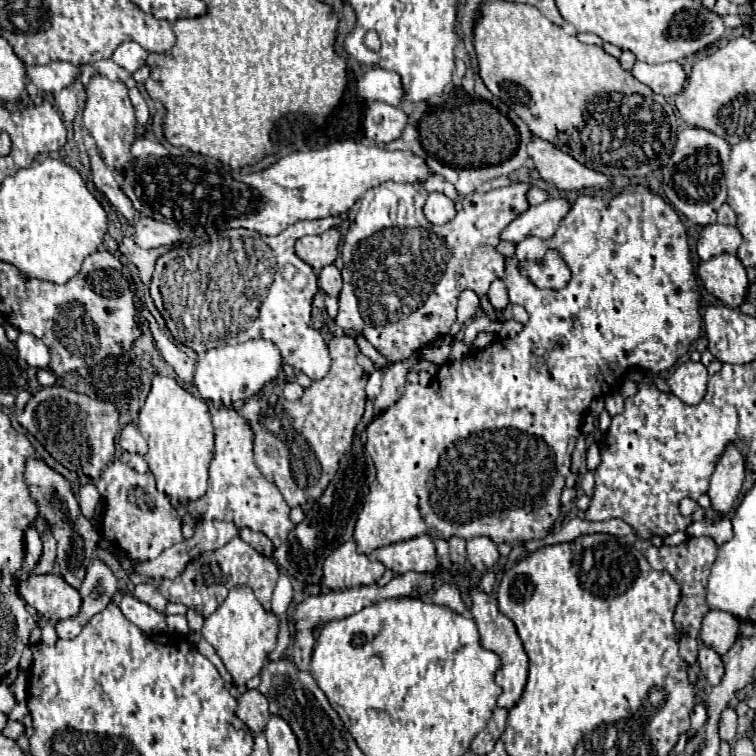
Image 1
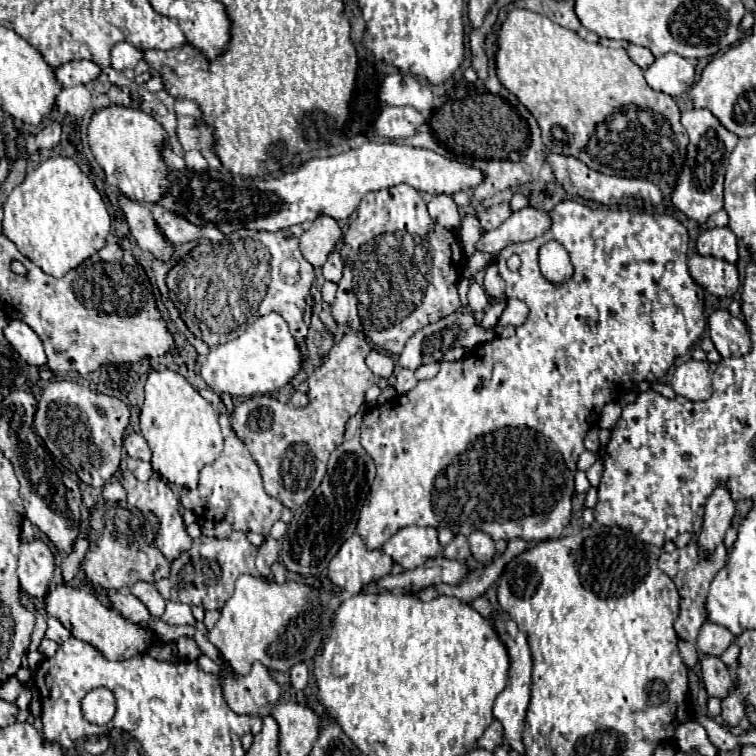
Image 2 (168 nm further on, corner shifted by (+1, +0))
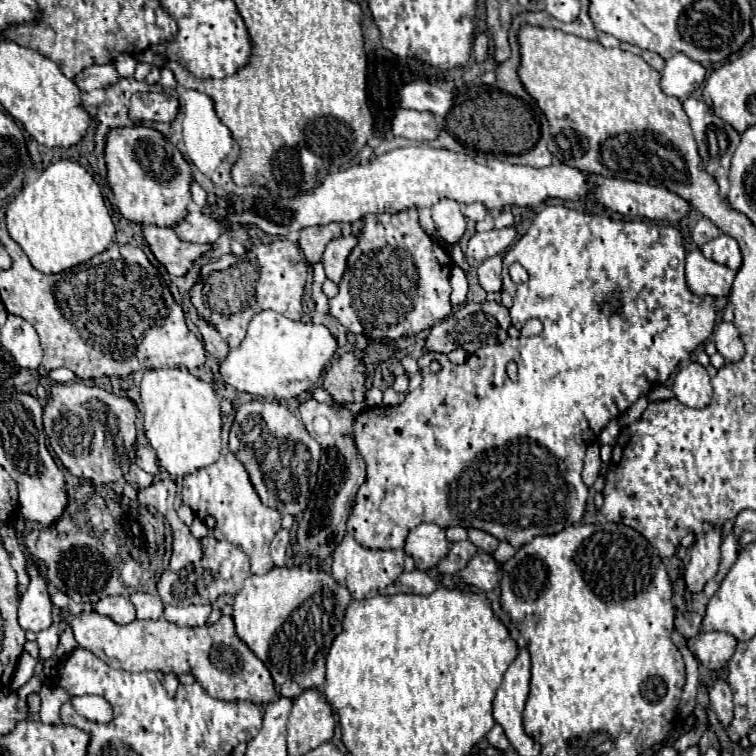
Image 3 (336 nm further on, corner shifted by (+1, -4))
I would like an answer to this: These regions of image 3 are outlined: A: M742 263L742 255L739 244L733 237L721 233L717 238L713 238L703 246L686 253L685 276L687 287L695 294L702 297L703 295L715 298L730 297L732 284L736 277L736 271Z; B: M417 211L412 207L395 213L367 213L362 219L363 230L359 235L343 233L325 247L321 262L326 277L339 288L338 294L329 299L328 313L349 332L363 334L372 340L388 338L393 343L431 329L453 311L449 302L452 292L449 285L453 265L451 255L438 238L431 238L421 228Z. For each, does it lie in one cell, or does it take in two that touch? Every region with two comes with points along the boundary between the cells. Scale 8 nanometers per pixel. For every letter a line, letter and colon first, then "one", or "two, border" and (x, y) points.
A: two, border (699, 248), (704, 257), (727, 265), (735, 271)
B: two, border (356, 235), (354, 246), (346, 257), (345, 269), (338, 284)

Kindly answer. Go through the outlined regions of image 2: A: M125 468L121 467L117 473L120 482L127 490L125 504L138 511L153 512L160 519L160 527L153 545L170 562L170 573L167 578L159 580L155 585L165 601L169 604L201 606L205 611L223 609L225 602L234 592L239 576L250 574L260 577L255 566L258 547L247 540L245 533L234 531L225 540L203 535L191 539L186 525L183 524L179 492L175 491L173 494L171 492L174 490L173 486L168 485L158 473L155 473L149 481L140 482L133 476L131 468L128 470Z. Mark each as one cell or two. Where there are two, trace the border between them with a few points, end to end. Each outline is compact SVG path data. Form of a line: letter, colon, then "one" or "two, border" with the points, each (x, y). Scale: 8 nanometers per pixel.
A: two, border (193, 539), (188, 550), (170, 563)

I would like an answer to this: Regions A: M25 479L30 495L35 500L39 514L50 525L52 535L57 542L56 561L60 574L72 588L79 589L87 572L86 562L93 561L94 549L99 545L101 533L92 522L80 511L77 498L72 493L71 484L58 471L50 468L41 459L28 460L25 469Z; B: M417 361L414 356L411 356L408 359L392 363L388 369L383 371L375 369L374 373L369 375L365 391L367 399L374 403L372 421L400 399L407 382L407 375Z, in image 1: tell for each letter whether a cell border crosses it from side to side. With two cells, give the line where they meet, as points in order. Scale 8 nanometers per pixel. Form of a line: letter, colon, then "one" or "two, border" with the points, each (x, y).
A: one
B: two, border (383, 371), (380, 391), (373, 401)

